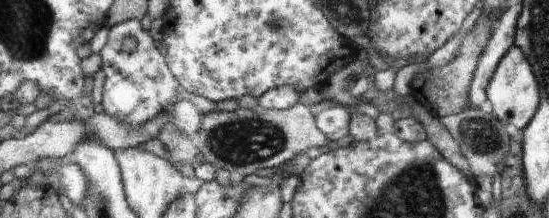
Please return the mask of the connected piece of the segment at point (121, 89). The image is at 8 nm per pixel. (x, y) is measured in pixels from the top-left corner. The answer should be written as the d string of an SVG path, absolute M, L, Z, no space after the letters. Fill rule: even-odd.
M126 20L113 25L109 29L108 39L102 50L98 53L102 61L102 71L106 75L103 91L103 111L112 115L116 121L138 127L150 121L166 103L178 101L174 97L174 89L180 86L174 77L169 63L164 63L164 57L158 53L152 37L140 27L138 20ZM126 37L137 42L136 49L129 53L122 50Z

